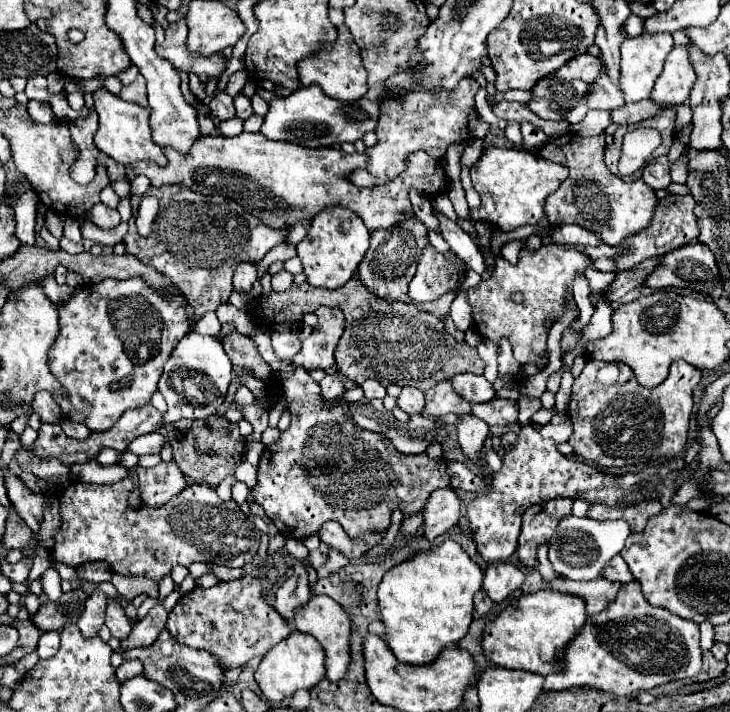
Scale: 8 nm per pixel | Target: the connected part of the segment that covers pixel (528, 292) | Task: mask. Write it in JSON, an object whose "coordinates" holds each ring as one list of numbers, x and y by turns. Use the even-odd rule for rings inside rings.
{"coordinates":[[557,244,541,246,535,254,521,252,519,262,513,266,505,258,497,258,495,274,485,282,485,294,469,294,473,318,479,322,481,334,491,334,489,340,509,340,515,360,539,366,539,358,545,352,545,336,553,322,559,322,567,312,567,292,573,288,575,276,585,274,593,266,593,260,573,248,561,248],[513,294,521,294,523,302,515,302]]}

